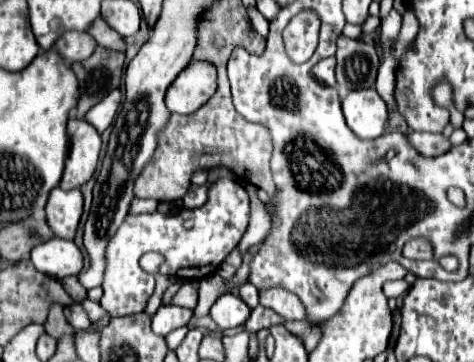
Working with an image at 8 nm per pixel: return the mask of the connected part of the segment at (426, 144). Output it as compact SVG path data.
M412 131L410 141L422 155L428 155L428 157L436 157L440 153L446 153L452 147L450 141L438 133L414 133Z

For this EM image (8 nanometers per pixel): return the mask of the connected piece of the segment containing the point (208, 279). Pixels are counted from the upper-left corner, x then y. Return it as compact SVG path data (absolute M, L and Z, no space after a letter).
M212 273L212 275L206 275L202 281L200 281L200 299L198 299L198 305L194 309L194 315L196 317L202 317L202 315L208 315L210 307L214 305L214 301L224 293L224 279L218 275L218 273Z

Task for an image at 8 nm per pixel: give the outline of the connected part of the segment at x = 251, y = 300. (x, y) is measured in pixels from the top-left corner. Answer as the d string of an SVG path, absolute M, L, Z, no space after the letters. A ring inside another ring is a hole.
M252 283L242 285L242 287L238 289L238 295L242 297L242 301L244 301L250 309L254 309L254 307L258 305L258 289L256 289Z

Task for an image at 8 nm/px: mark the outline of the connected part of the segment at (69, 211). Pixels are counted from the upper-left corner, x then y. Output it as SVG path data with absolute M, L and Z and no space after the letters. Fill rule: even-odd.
M56 187L50 191L48 203L46 203L46 219L56 237L74 239L80 223L80 215L82 215L82 203L84 199L80 189L64 191Z

